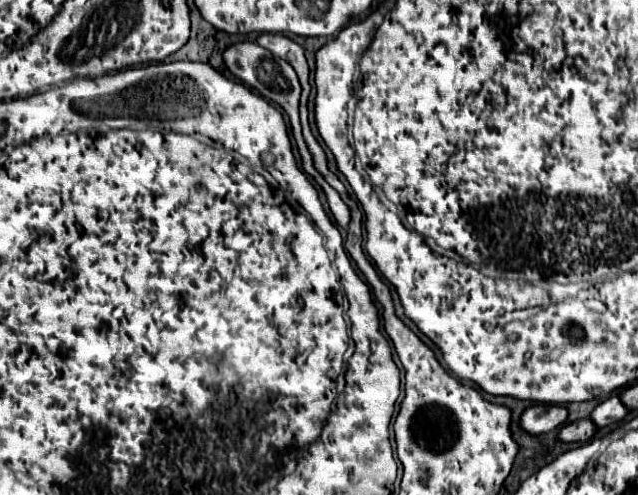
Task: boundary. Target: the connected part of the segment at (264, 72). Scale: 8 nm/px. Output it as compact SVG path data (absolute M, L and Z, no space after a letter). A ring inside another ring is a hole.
M250 41L230 45L230 47L224 51L224 61L226 61L226 67L228 67L240 81L244 81L246 85L254 87L264 99L274 101L276 105L280 105L280 107L288 113L290 123L292 123L294 141L296 141L296 147L298 147L300 157L302 157L302 167L304 167L304 171L306 171L308 175L312 175L312 177L318 181L318 185L324 189L324 193L326 193L326 197L328 197L328 203L330 203L330 209L332 209L332 213L334 213L336 223L338 223L340 227L348 227L348 223L350 223L350 209L348 209L348 205L342 201L342 197L338 195L338 191L336 191L334 187L330 187L330 185L326 183L326 179L314 169L312 155L308 153L308 145L306 145L306 141L304 141L304 137L302 137L302 127L300 127L300 117L298 117L298 105L300 105L300 91L302 91L302 89L300 89L298 75L296 75L294 67L292 67L290 63L282 61L280 57L276 57L274 53L270 53L268 49L260 47L258 43L250 43Z

